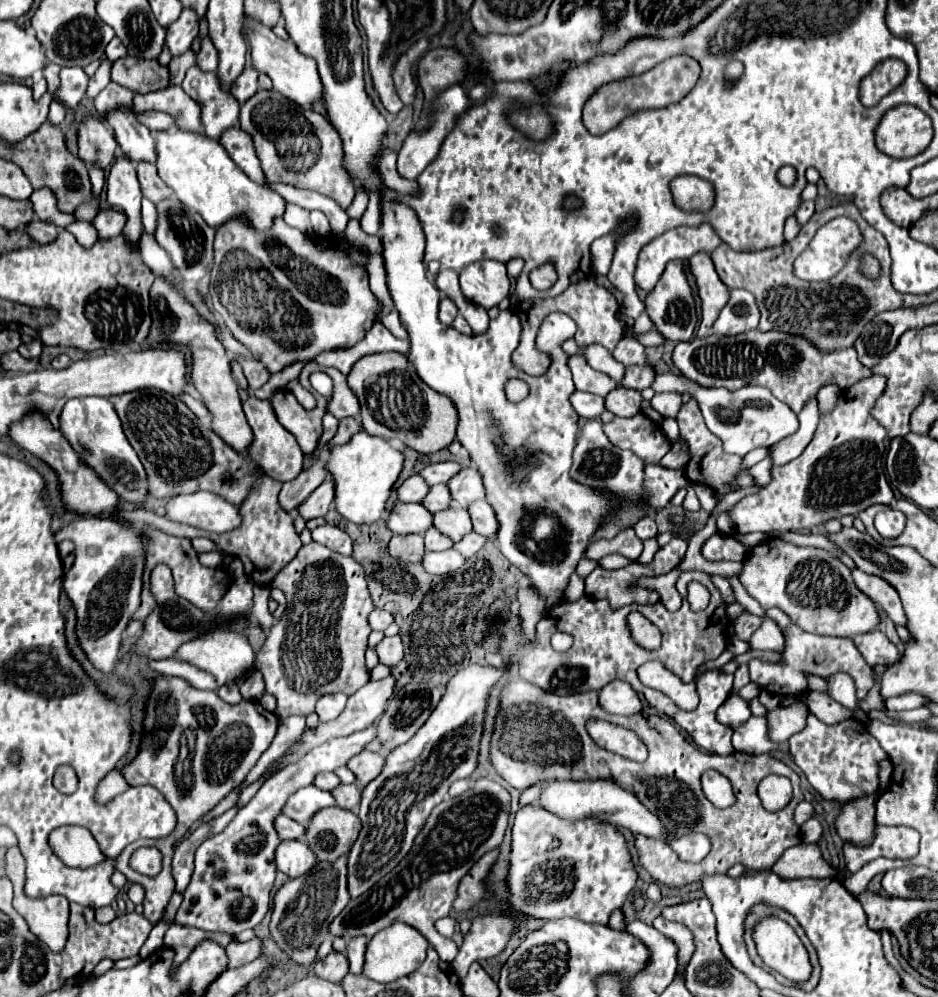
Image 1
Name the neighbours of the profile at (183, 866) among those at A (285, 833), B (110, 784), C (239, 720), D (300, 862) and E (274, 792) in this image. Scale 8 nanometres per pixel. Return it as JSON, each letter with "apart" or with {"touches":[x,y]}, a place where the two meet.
{"A":"apart","B":"apart","C":{"touches":[173,855]},"D":"apart","E":{"touches":[202,844]}}

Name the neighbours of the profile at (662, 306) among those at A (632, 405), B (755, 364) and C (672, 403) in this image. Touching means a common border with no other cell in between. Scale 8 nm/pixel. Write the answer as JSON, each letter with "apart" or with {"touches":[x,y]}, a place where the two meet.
{"A":"apart","B":{"touches":[685,340]},"C":"apart"}

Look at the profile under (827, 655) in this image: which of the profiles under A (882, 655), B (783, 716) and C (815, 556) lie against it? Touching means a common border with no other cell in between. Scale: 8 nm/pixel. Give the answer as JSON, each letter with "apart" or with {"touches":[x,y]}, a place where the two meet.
{"A":{"touches":[861,653]},"B":{"touches":[771,692]},"C":{"touches":[805,629]}}

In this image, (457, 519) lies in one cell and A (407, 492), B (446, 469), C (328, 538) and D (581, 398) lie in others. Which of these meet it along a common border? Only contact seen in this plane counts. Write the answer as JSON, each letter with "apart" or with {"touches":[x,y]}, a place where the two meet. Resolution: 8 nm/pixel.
{"A":"apart","B":"apart","C":"apart","D":"apart"}

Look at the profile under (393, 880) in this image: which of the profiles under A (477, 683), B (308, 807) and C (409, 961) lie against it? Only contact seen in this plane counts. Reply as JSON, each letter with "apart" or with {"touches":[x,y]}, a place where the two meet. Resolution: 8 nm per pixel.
{"A":{"touches":[406,854]},"B":"apart","C":{"touches":[408,925]}}

